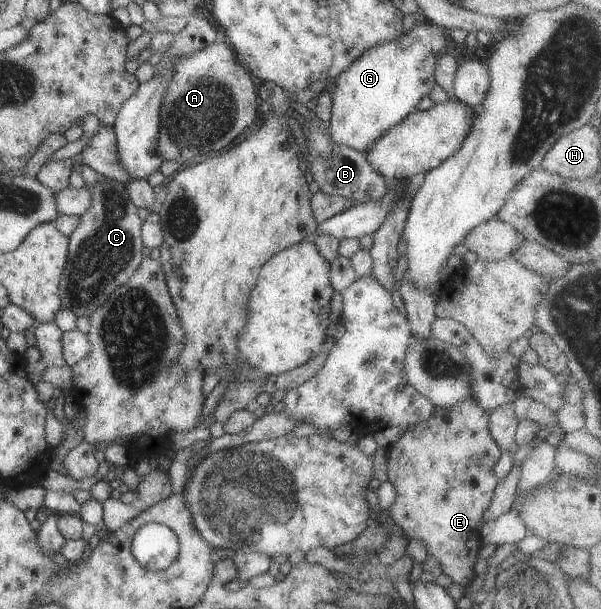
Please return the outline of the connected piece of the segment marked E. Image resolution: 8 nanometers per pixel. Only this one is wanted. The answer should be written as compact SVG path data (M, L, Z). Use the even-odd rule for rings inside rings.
M473 399L459 402L452 408L436 408L431 418L404 429L401 438L386 451L389 481L396 491L395 501L387 509L390 520L405 540L423 541L429 554L439 560L441 574L450 578L452 583L459 583L459 586L464 584L469 587L477 576L475 565L479 562L479 552L483 546L480 533L482 517L493 501L499 482L494 467L502 451L491 437L491 414L492 411L483 409Z

